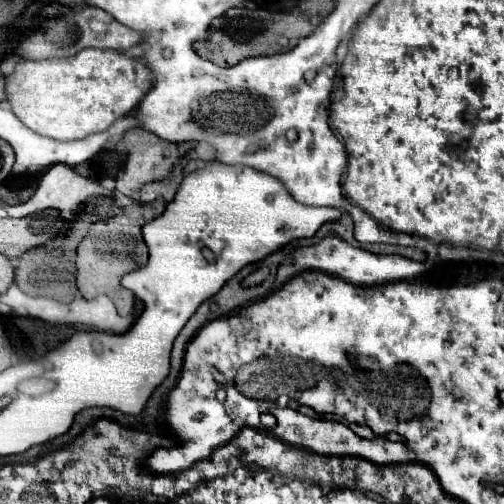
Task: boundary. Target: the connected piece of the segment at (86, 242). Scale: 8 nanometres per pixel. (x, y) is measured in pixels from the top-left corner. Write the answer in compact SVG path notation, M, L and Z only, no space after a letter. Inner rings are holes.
M159 198L155 202L145 202L145 204L133 204L127 206L121 214L109 218L107 222L95 222L89 228L89 234L81 240L77 248L77 288L83 294L83 298L91 300L99 294L109 296L119 314L127 316L133 312L135 296L131 290L121 286L121 278L137 268L143 268L147 264L147 246L141 236L141 226L155 216L159 216L165 208L165 200Z

